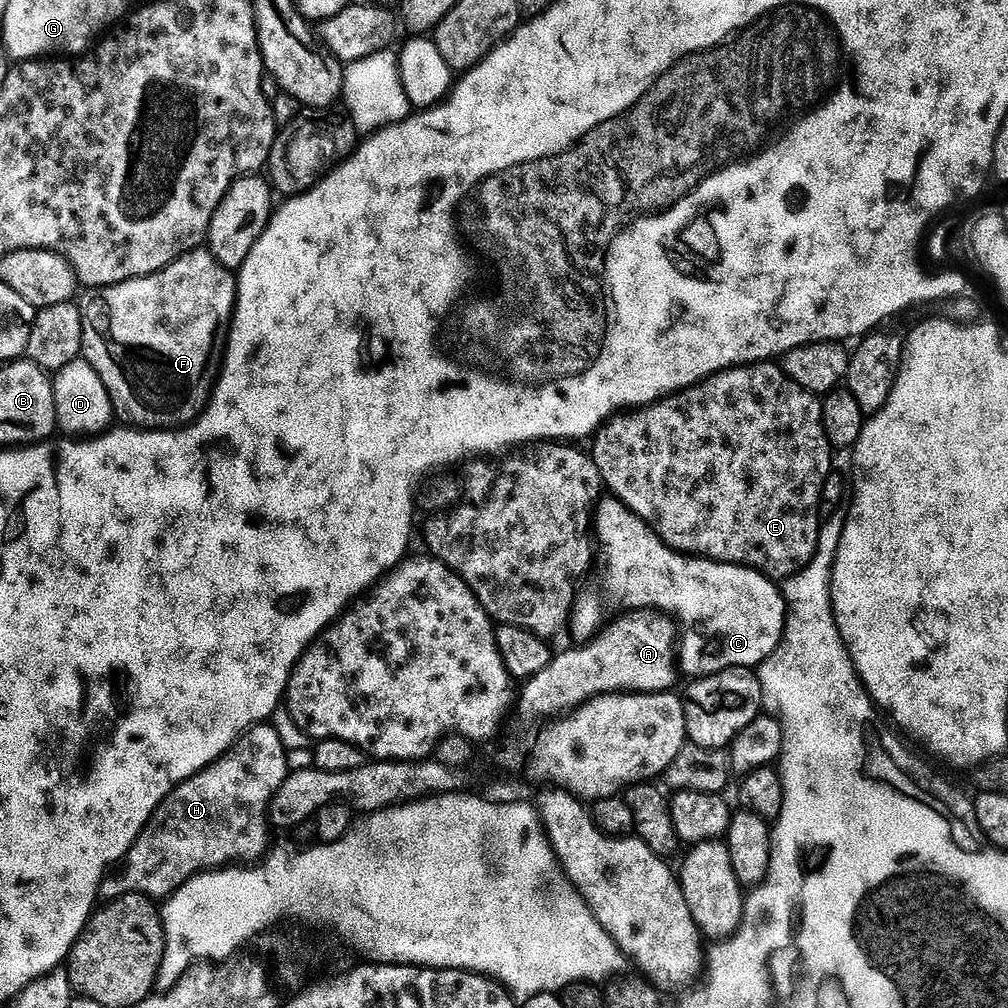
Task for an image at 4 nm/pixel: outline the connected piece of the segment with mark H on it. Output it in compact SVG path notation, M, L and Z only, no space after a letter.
M261 726L252 729L227 756L216 761L205 772L200 772L192 780L180 785L160 805L146 834L136 841L136 845L126 857L120 888L112 883L107 885L106 892L109 892L109 897L115 898L121 893L139 894L160 902L201 872L236 866L241 862L259 861L268 848L268 808L272 804L274 794L278 794L282 782L290 774L288 759L290 753L275 727Z

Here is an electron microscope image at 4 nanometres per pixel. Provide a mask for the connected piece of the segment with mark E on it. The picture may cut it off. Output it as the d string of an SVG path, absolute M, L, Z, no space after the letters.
M765 362L757 366L733 368L715 377L703 389L705 392L697 400L692 400L681 408L662 406L651 411L654 413L642 420L628 420L616 429L612 429L612 426L605 427L602 434L595 437L596 445L590 452L590 458L598 466L605 489L609 493L612 491L611 495L615 499L644 521L653 532L657 532L665 544L670 545L675 552L683 552L685 556L715 560L717 564L741 564L743 568L752 568L773 582L783 582L807 568L816 553L822 523L820 499L824 496L824 487L827 486L828 475L832 472L834 449L826 438L821 397L802 391L785 376L783 367L776 365L775 368L774 365L775 363Z

